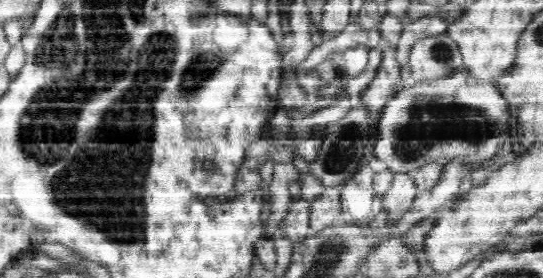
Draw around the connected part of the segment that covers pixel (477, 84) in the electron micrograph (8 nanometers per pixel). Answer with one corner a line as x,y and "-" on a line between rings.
464,69
459,76
449,77
443,81
429,81
429,83
423,81
413,89
403,89
403,93
399,93
399,97
395,97
383,111
381,137
377,139
377,147
375,147
377,157
385,159
385,163
393,171
399,171
394,174
391,189
383,201
383,207
391,213
391,217
388,214
387,219
394,220
400,213
409,209
418,194
415,178
409,173
413,167
421,167
424,163
441,157
465,158
473,163
491,159
500,150
499,145
510,137
509,129
513,118
511,111
511,102
503,95
497,83
472,80

